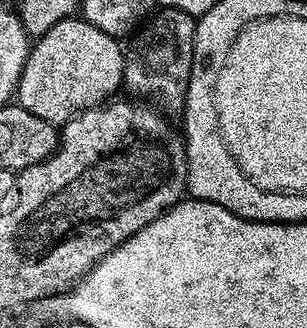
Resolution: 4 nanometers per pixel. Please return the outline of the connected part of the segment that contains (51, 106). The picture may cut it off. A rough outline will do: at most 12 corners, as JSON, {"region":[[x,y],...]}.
{"region":[[82,17],[34,40],[18,106],[62,125],[124,86],[125,47]]}

